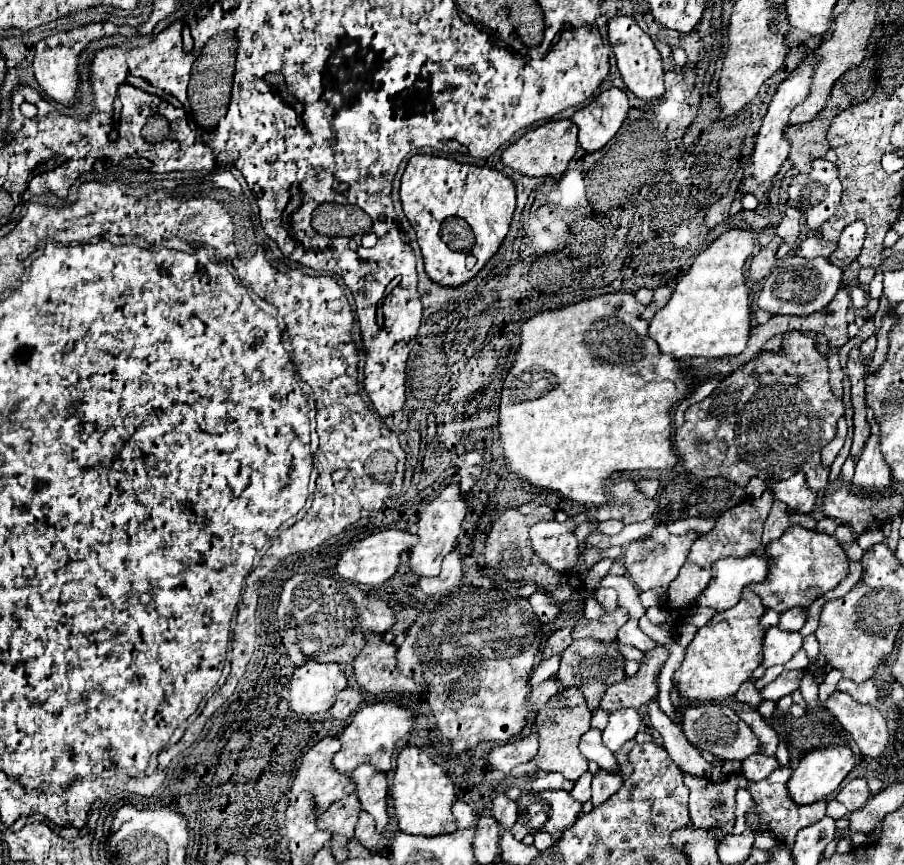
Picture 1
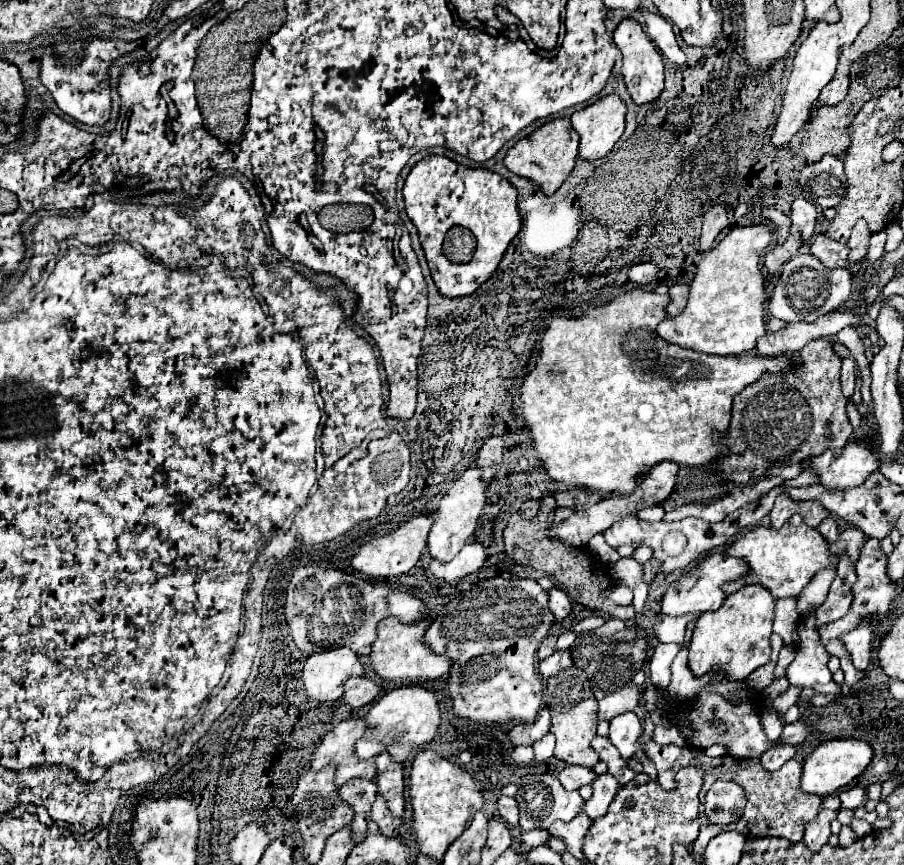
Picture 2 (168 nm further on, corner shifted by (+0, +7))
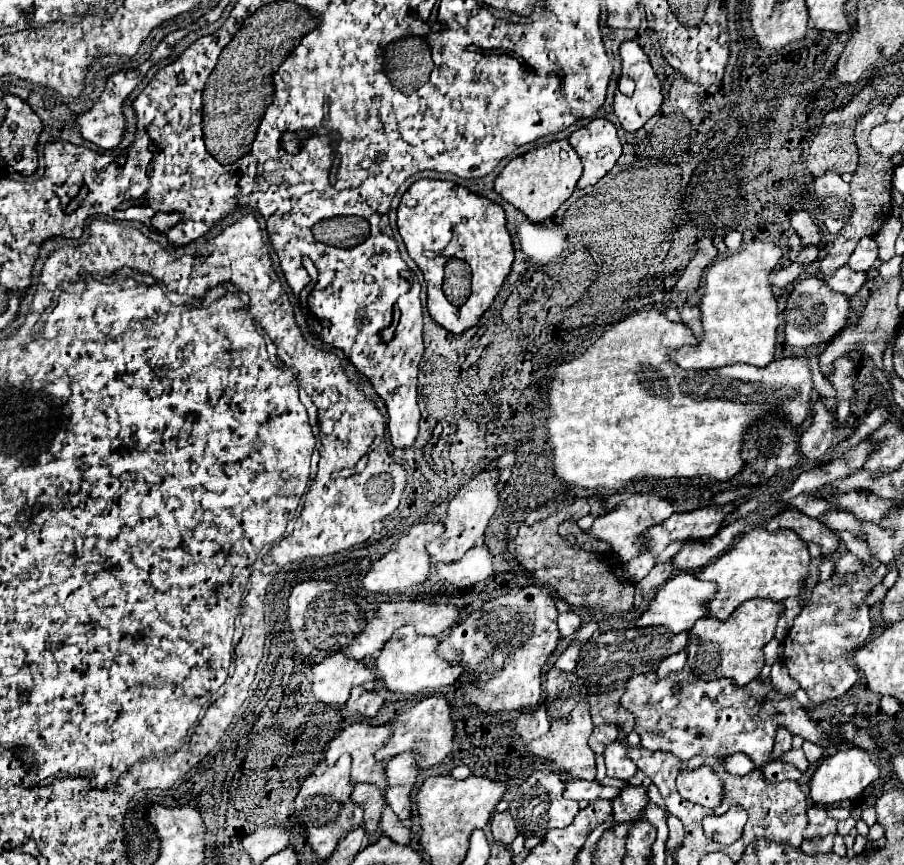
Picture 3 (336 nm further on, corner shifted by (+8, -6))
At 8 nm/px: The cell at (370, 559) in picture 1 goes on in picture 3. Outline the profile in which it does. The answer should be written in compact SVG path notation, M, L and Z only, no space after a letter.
M426 523L426 525L414 525L410 531L402 535L400 541L394 545L394 549L384 555L380 561L374 563L372 571L364 577L364 587L374 593L402 593L406 587L420 585L430 575L430 555L424 547L428 539L438 537L444 531L442 523Z

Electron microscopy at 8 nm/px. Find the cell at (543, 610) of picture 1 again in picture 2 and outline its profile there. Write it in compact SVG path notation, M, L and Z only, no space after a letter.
M552 588L548 590L548 598L550 598L550 610L554 614L554 618L560 622L564 620L570 612L572 612L572 604L570 604L570 598L558 590L558 588Z

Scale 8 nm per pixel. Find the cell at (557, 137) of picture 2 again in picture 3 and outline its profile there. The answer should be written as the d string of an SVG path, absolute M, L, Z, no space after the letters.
M562 139L546 147L538 147L526 155L512 159L494 181L494 191L516 209L520 209L530 221L540 223L548 219L576 189L582 175L582 163L572 145Z

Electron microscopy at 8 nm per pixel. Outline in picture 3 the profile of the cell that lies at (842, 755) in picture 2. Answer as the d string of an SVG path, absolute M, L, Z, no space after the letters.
M860 747L840 749L834 755L826 757L820 763L820 767L816 769L816 773L814 773L812 781L810 781L810 795L812 795L816 805L842 803L842 801L854 799L858 793L862 793L878 777L880 777L880 769L874 763L874 759L868 753L864 753L864 749L860 749Z

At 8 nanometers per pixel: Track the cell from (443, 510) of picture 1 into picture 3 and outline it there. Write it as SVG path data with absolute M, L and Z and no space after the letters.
M488 469L488 471L480 473L478 477L474 477L468 485L464 485L456 493L456 497L448 505L448 517L444 521L446 531L440 537L436 537L434 541L430 541L430 545L428 545L428 553L434 561L446 561L446 563L458 561L464 557L464 553L468 549L474 547L474 543L478 539L484 537L488 521L492 519L494 511L498 509L498 493L500 493L498 477L500 477L498 469Z

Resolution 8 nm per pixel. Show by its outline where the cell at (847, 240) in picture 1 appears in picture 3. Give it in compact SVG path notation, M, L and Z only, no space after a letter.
M864 237L862 241L858 241L854 255L848 261L848 267L854 271L868 271L876 259L878 259L878 243L874 241L874 237Z

